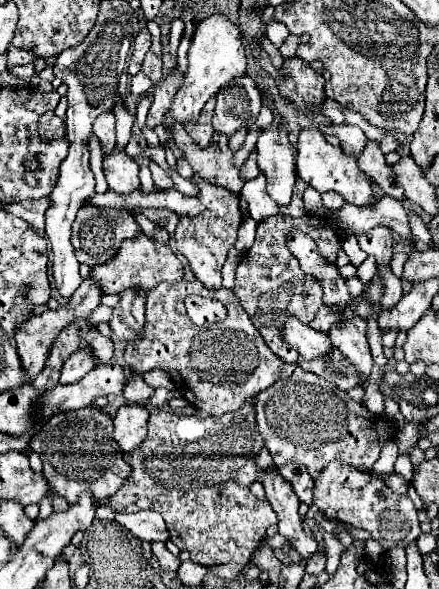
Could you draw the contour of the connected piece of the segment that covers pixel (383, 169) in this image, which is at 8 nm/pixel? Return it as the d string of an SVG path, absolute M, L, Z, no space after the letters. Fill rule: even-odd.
M368 141L366 149L362 151L362 155L358 157L358 165L360 169L370 175L372 179L378 181L378 185L382 187L382 191L398 201L404 201L404 193L402 193L402 187L396 185L394 181L394 171L390 169L390 165L386 163L384 159L384 153L380 151L378 143L376 141Z

